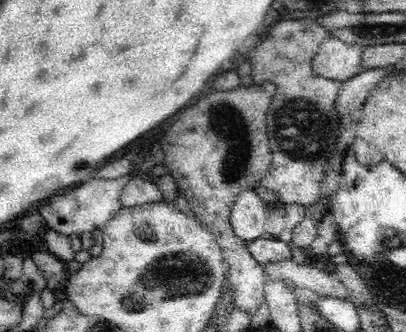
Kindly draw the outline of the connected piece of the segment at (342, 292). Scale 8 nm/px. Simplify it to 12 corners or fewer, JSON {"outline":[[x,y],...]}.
{"outline":[[266,264],[268,274],[320,298],[352,302],[348,288],[318,264]]}

